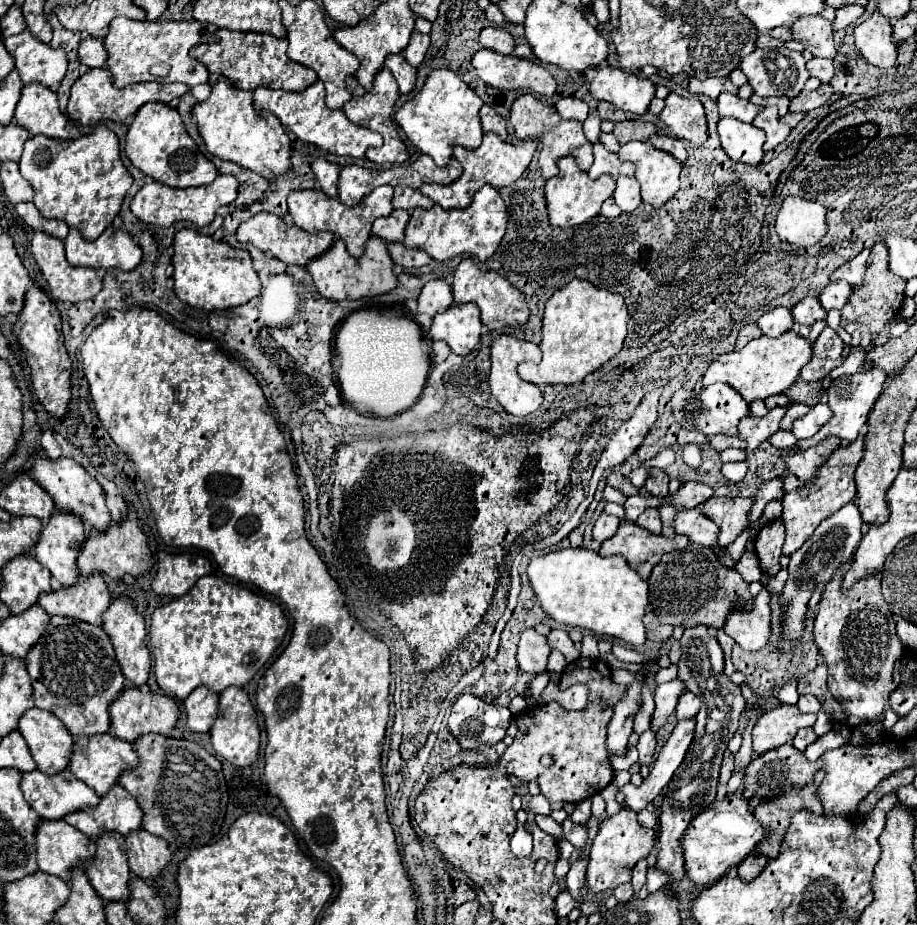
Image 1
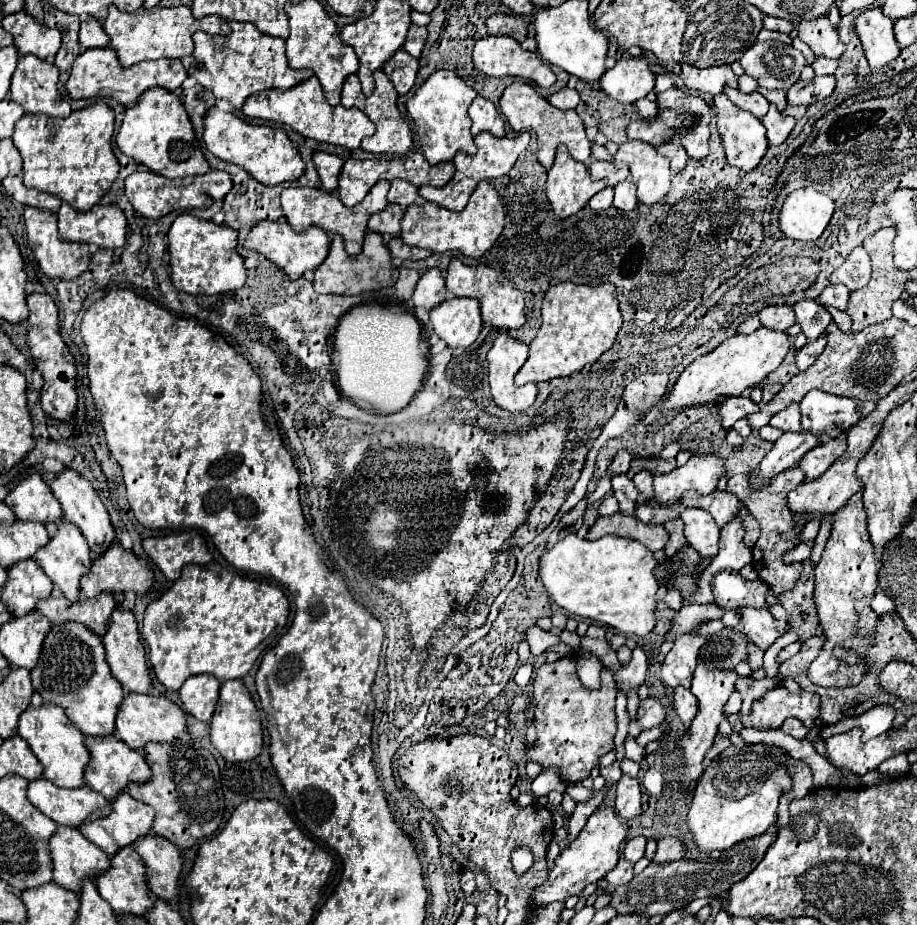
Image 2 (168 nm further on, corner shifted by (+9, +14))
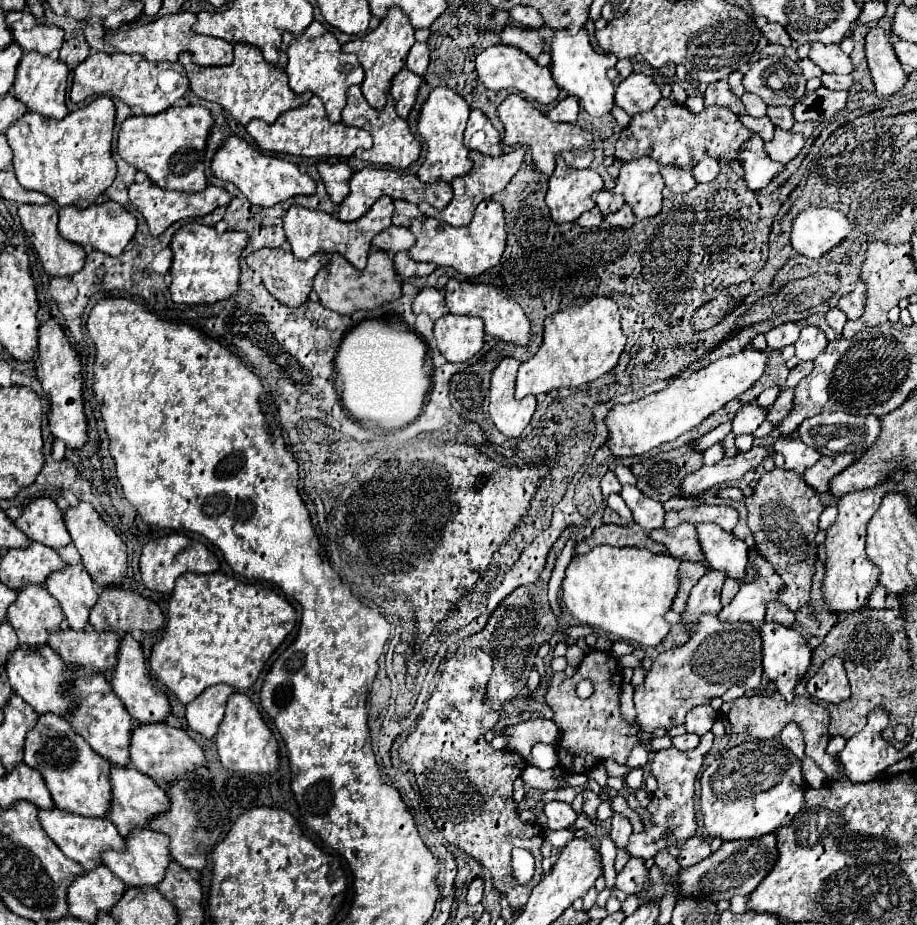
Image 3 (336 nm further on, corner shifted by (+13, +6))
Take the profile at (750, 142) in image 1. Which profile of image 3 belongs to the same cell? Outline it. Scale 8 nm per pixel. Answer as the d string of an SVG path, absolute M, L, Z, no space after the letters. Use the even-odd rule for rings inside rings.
M752 135L746 149L740 151L740 161L744 167L744 181L752 191L762 191L778 173L784 171L784 165L770 161L764 151L764 141L758 135Z

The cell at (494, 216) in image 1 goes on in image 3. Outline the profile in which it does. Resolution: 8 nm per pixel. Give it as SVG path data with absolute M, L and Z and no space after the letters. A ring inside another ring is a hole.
M492 199L482 201L478 205L470 225L466 227L450 227L446 223L440 223L438 219L426 219L426 221L414 219L410 225L410 231L416 237L414 247L408 251L408 255L414 261L428 261L440 267L452 267L466 277L478 277L480 273L496 267L506 247L504 209L500 203Z

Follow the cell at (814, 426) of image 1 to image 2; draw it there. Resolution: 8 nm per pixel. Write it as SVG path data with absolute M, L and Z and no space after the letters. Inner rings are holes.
M810 391L800 401L802 429L822 435L822 441L834 439L846 433L860 421L856 403L846 397L834 397L824 391Z

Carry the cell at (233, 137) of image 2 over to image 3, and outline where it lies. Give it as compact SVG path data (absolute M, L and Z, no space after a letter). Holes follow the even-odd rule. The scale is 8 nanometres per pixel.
M236 135L228 137L224 147L216 153L212 161L212 171L218 179L234 183L246 195L246 199L258 207L272 207L276 203L288 201L294 195L316 193L316 183L306 173L300 173L300 169L294 163L282 161L278 157L264 157L258 149L254 149L250 143Z

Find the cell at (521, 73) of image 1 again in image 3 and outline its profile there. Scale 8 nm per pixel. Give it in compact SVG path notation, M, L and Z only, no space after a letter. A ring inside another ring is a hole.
M494 45L484 49L478 57L476 57L476 71L480 81L488 87L488 89L516 89L522 91L528 99L534 99L542 105L548 105L552 101L556 101L558 97L558 85L552 79L552 73L548 67L540 67L534 59L530 59L530 55L522 53L516 47L508 47L508 45Z

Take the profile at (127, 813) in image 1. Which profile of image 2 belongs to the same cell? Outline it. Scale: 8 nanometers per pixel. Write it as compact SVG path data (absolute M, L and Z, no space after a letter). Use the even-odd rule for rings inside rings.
M122 791L112 801L112 811L106 817L88 821L78 831L86 839L94 841L106 855L112 855L136 841L140 835L150 833L152 821L154 809Z

